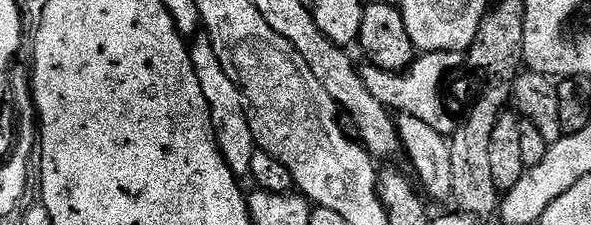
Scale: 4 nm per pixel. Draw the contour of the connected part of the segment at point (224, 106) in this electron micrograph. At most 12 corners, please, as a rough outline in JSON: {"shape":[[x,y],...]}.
{"shape":[[206,34],[189,51],[229,170],[250,177],[257,145],[241,90]]}

